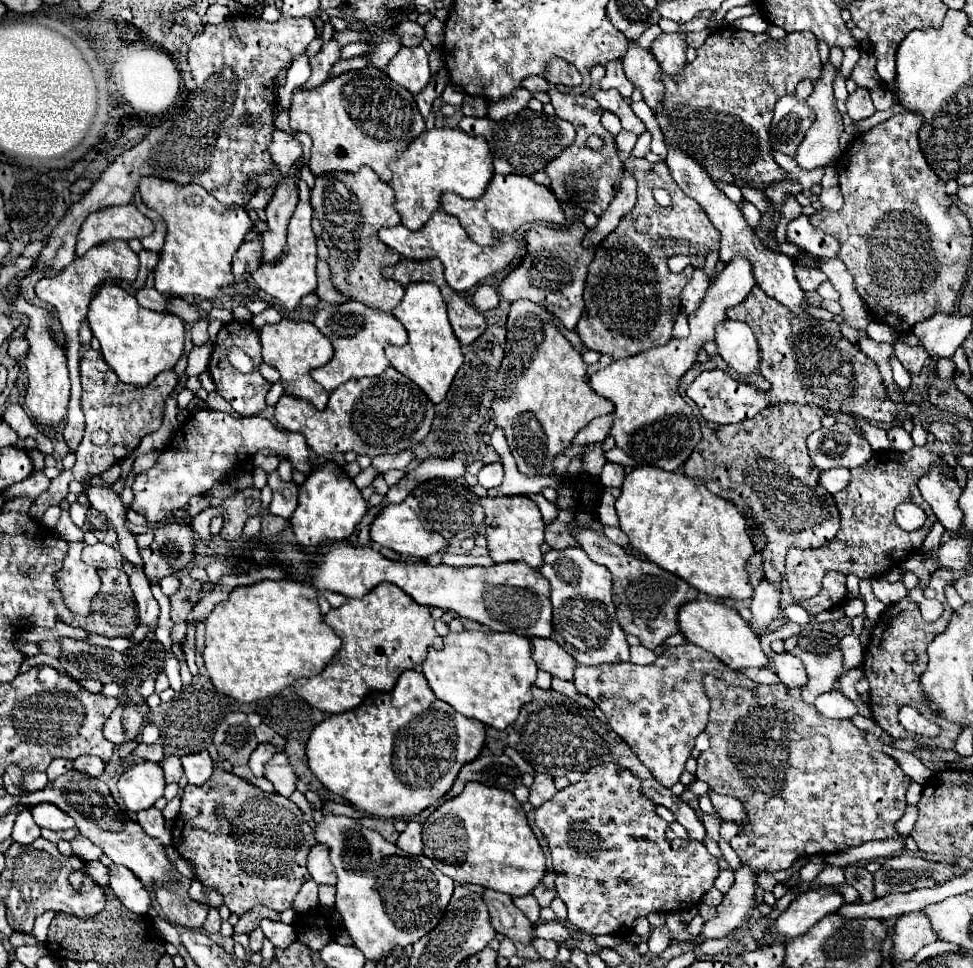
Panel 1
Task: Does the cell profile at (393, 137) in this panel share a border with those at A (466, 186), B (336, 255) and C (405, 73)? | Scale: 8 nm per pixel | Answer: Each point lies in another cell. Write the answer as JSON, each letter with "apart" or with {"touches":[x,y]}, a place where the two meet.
{"A":{"touches":[400,156]},"B":{"touches":[356,172]},"C":{"touches":[397,83]}}

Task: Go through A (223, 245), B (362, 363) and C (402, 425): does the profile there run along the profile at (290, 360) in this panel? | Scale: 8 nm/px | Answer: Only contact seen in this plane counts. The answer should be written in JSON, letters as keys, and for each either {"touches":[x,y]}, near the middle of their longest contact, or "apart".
{"A":"apart","B":{"touches":[325,363]},"C":{"touches":[309,401]}}

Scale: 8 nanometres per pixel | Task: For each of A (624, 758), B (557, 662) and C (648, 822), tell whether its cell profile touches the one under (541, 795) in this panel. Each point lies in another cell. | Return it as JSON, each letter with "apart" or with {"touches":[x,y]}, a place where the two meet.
{"A":{"touches":[545,774]},"B":"apart","C":{"touches":[546,801]}}

